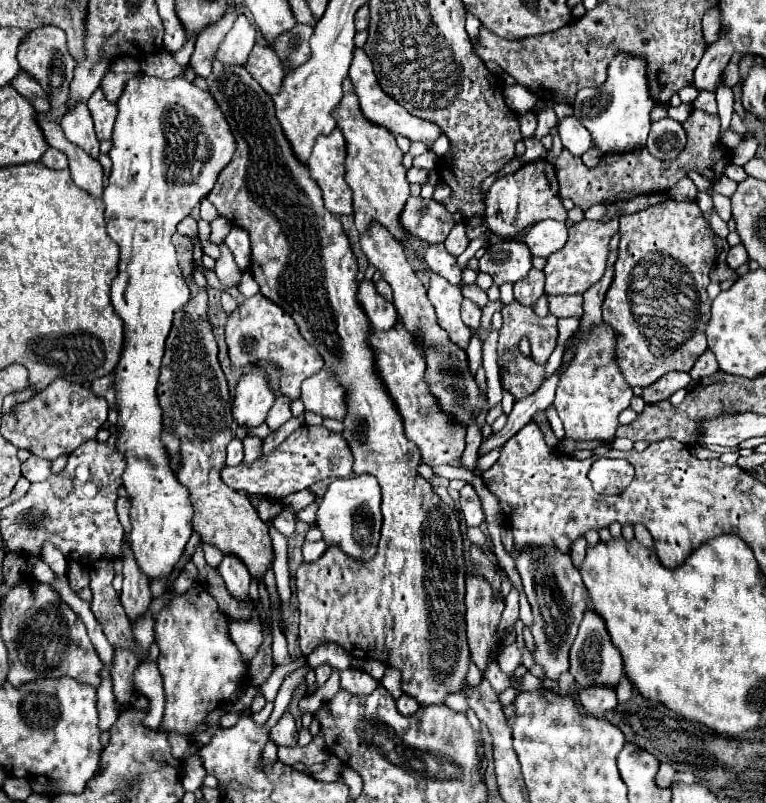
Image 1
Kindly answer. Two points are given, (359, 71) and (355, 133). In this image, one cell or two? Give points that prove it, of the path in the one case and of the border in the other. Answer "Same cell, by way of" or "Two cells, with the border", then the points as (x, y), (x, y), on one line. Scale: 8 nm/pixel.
Two cells, with the border (349, 77), (358, 96), (361, 114), (370, 123), (385, 127), (395, 136)

